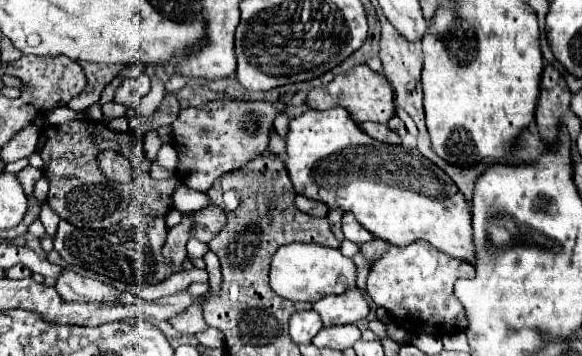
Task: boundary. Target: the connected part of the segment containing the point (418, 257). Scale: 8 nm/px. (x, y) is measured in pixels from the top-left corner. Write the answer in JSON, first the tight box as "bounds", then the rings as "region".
{"bounds":[367,241,473,333],"region":[[[413,241],[405,247],[395,247],[391,245],[371,267],[369,271],[369,279],[367,279],[367,293],[369,297],[383,309],[387,309],[387,313],[407,331],[411,333],[447,333],[451,329],[465,329],[465,311],[461,307],[461,303],[457,301],[457,297],[453,295],[453,283],[461,277],[471,279],[473,277],[473,265],[469,261],[463,259],[453,259],[433,247],[429,247],[429,243],[425,241]]]}

